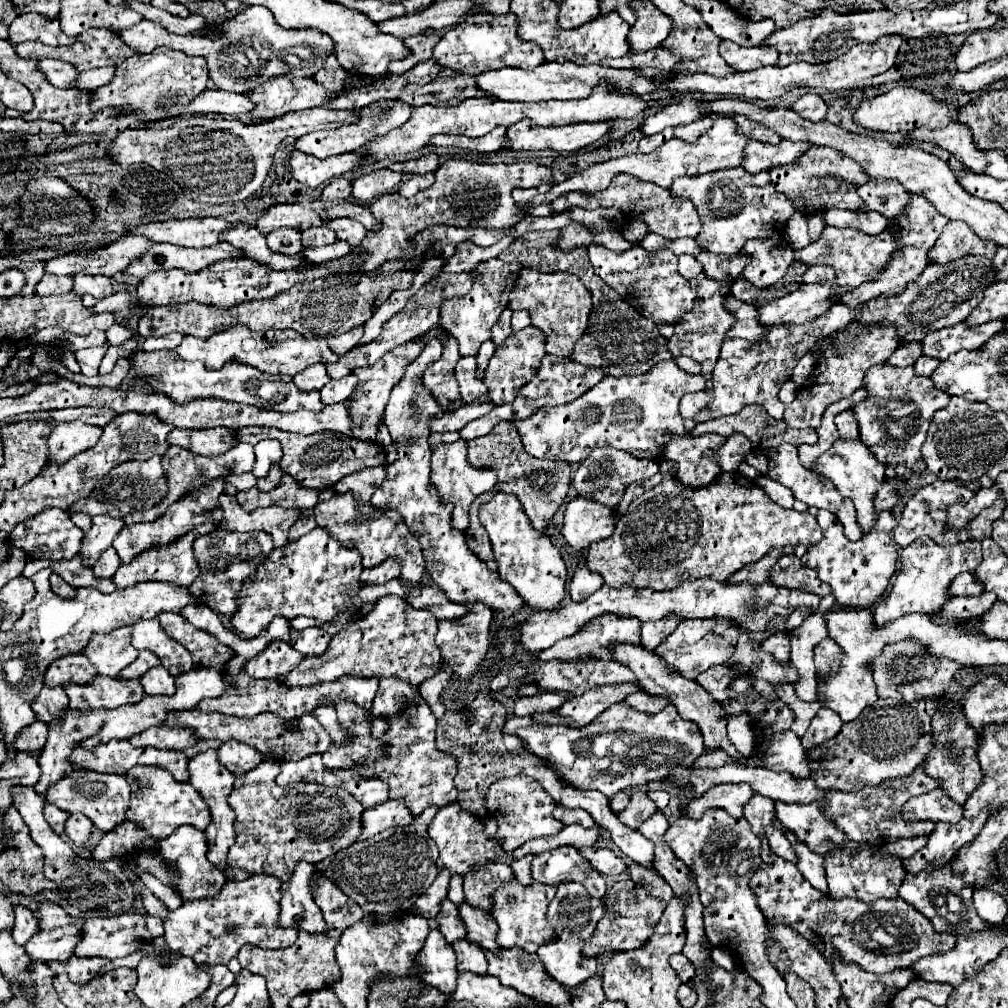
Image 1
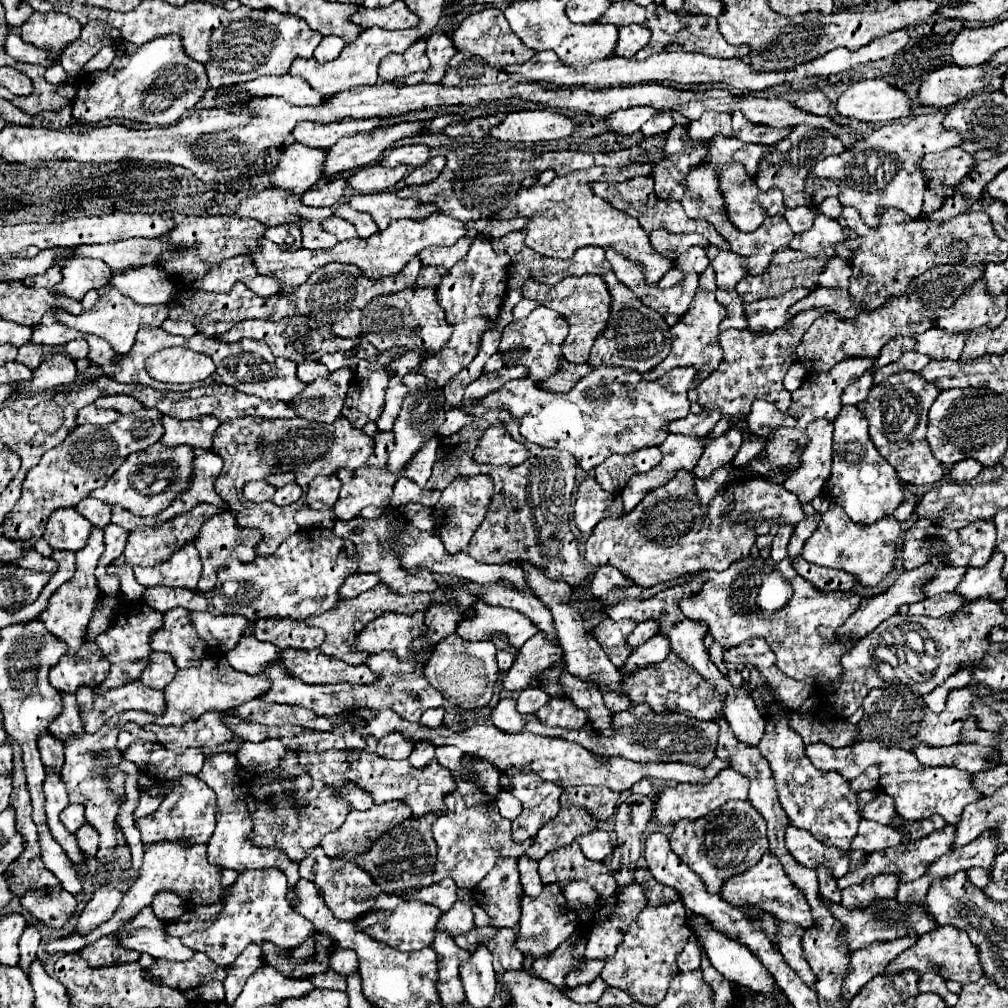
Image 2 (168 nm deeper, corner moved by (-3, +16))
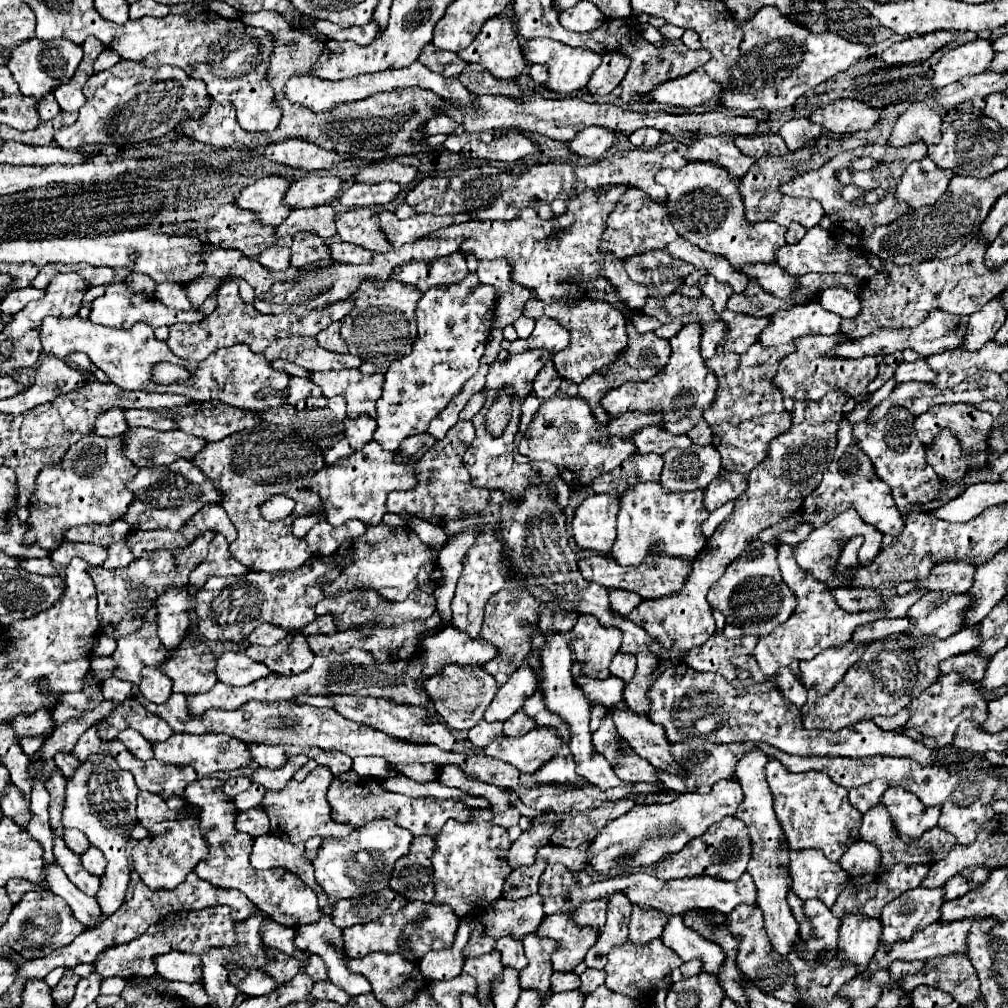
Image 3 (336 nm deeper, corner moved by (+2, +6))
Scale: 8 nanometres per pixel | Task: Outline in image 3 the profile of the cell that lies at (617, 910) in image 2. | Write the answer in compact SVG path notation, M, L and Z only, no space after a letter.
M586 968L582 974L580 974L580 990L584 994L590 994L592 990L596 990L600 984L604 984L604 978L606 978L606 972L604 970L592 970L592 968Z

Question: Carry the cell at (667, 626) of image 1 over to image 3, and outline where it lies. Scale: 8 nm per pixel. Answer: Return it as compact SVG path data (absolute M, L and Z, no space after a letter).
M618 652L612 658L612 664L610 664L610 674L612 676L620 676L622 680L630 682L632 676L634 676L634 670L636 670L636 656L634 654Z

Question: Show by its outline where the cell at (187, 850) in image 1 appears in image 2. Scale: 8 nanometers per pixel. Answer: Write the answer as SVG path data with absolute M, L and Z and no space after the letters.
M153 844L153 846L145 848L145 858L143 858L143 866L139 870L139 876L133 882L133 886L123 894L123 900L121 900L119 908L115 910L115 914L107 922L99 924L91 934L83 936L79 932L69 932L69 934L65 934L61 938L51 940L49 944L45 944L45 952L49 956L73 954L73 952L83 950L91 942L99 940L101 936L117 932L127 922L131 922L145 906L151 906L153 904L153 896L159 894L161 890L169 890L169 892L177 894L187 904L213 904L215 900L219 900L221 896L227 894L227 890L237 882L239 874L237 872L229 872L225 868L211 866L207 862L205 852L207 852L205 844L197 844L197 848L189 848L187 844Z

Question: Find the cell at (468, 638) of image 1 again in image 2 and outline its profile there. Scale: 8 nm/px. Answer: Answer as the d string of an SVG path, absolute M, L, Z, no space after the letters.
M453 632L435 646L433 656L427 660L423 672L429 684L437 692L441 692L441 696L449 704L463 710L477 710L489 704L495 684L499 682L499 668L495 654L497 648L493 646L493 642L467 642Z

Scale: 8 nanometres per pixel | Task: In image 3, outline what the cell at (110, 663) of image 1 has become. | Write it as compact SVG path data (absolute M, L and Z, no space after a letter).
M146 622L130 636L118 638L118 648L110 656L116 662L116 678L128 680L134 686L140 684L140 672L146 666L160 666L166 658L164 644L156 636L156 624Z

